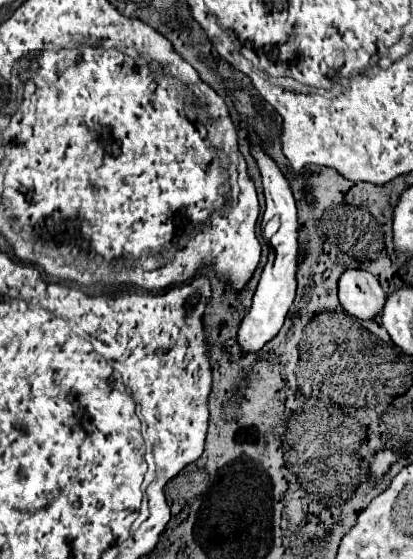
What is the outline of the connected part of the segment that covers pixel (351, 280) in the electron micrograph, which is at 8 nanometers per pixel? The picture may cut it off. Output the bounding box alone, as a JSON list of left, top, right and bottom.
[339,269,385,319]

